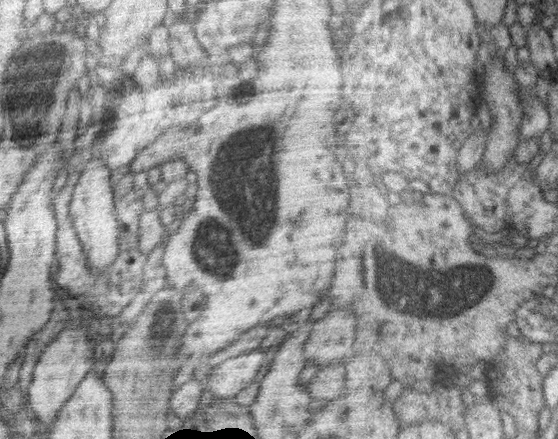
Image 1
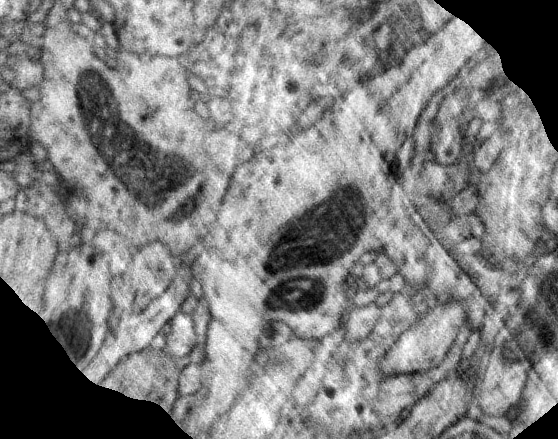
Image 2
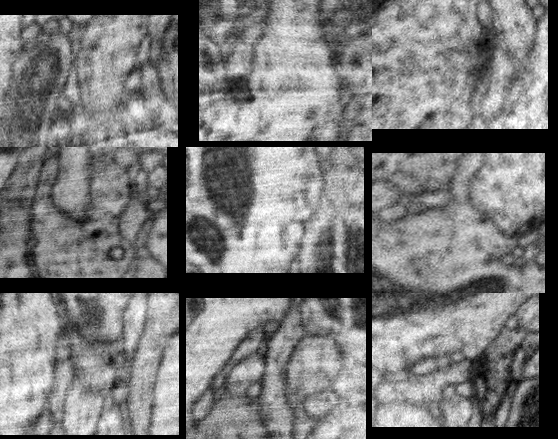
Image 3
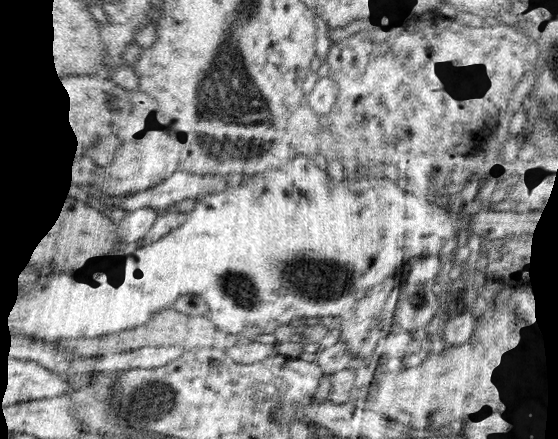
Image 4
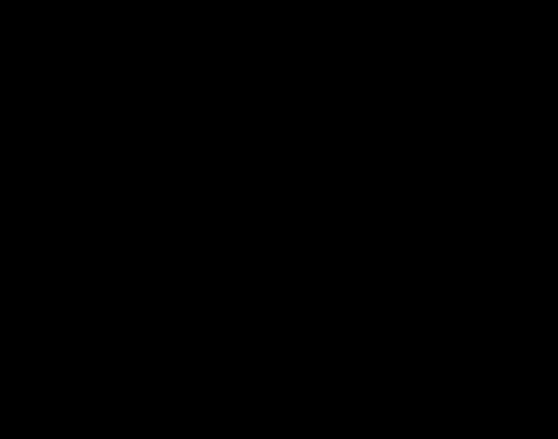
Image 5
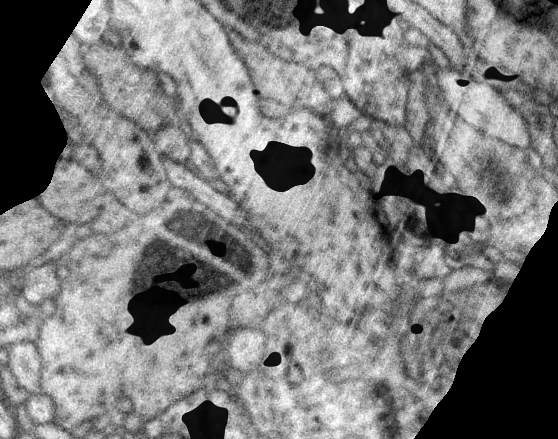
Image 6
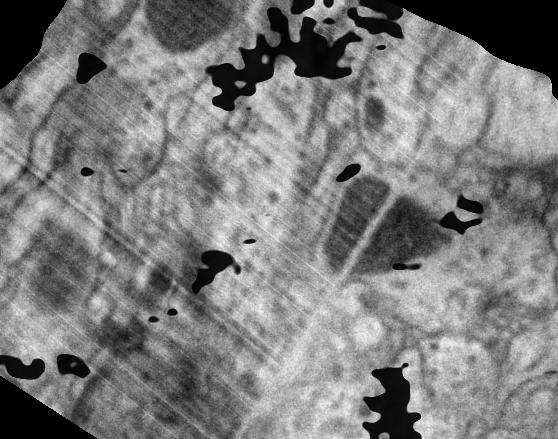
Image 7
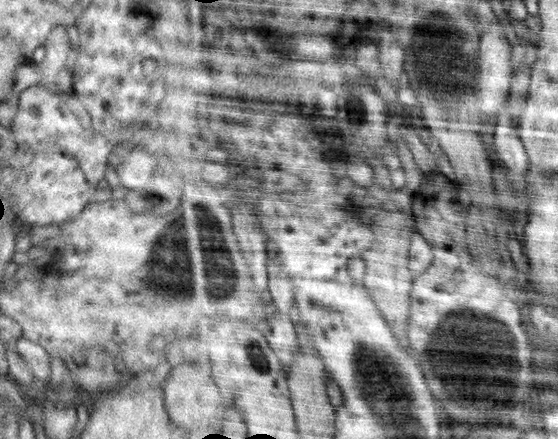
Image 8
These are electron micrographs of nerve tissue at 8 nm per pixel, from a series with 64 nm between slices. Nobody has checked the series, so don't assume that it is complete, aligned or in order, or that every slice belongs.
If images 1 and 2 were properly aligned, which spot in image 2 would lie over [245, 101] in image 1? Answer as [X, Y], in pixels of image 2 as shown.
[385, 175]

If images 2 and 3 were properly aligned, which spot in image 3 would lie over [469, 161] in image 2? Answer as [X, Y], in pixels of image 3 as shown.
[166, 29]

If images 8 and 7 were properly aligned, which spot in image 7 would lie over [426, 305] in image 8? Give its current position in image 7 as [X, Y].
[198, 63]

